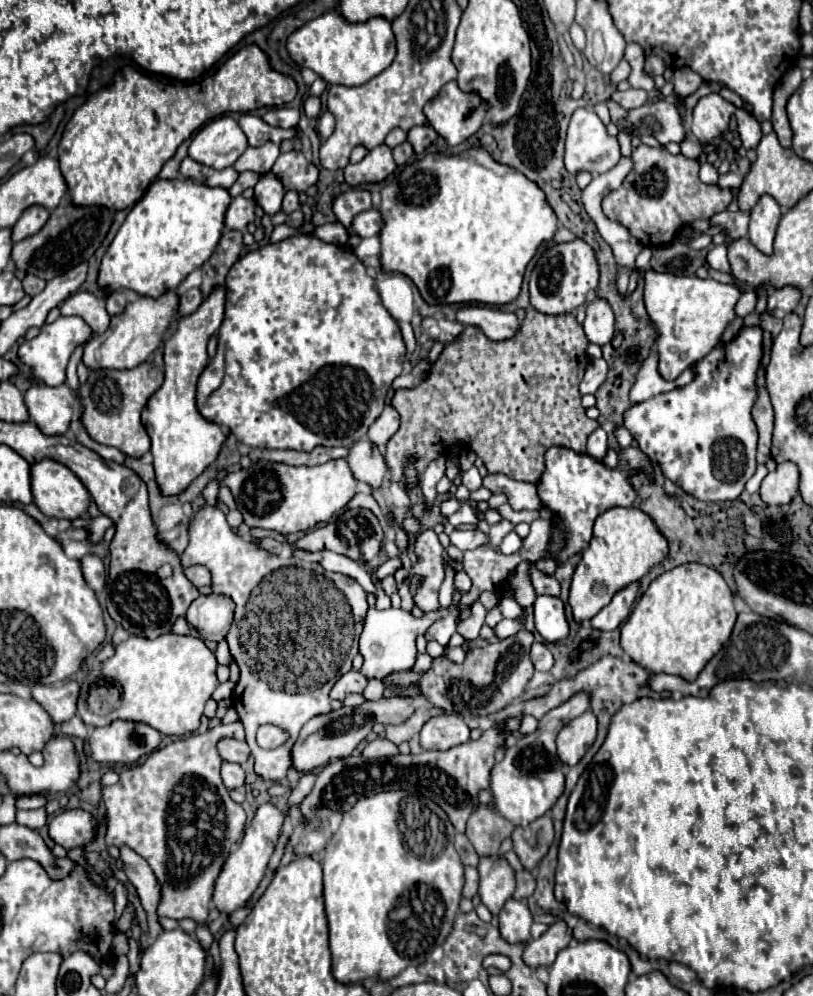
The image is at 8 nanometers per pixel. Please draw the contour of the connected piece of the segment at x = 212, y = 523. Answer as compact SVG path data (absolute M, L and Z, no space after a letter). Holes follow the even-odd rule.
M203 506L189 522L189 546L181 554L181 564L193 566L203 564L211 572L211 588L215 594L225 594L235 602L235 620L227 634L227 644L231 656L241 668L239 682L233 690L233 706L247 732L247 744L255 758L255 772L265 780L279 780L287 774L291 760L291 748L297 740L301 726L319 714L327 714L343 706L360 706L364 701L362 694L349 695L343 701L334 700L329 690L339 680L341 674L353 668L353 658L357 656L357 642L361 636L363 620L367 616L369 604L367 594L357 580L323 570L317 562L303 562L297 558L279 558L263 550L257 542L243 540L237 536L225 520L225 512L217 506ZM263 724L273 724L289 734L289 740L275 750L263 750L255 742L257 728Z

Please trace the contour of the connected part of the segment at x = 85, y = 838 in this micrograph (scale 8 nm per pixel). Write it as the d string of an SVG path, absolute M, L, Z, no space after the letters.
M63 810L49 822L49 836L65 850L85 846L95 832L95 818L85 810Z

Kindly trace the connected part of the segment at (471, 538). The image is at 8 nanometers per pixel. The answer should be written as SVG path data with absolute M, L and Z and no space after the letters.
M453 530L449 538L451 538L451 544L457 546L459 550L473 550L489 542L487 534L483 534L481 530Z

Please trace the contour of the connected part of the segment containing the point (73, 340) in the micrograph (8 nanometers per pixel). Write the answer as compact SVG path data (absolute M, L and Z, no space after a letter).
M59 316L55 322L51 324L43 324L39 334L33 340L27 340L19 346L17 356L19 360L31 368L31 378L37 382L45 382L47 386L59 386L65 382L65 370L67 370L67 362L71 352L83 344L91 334L91 328L87 326L87 322L79 316Z

